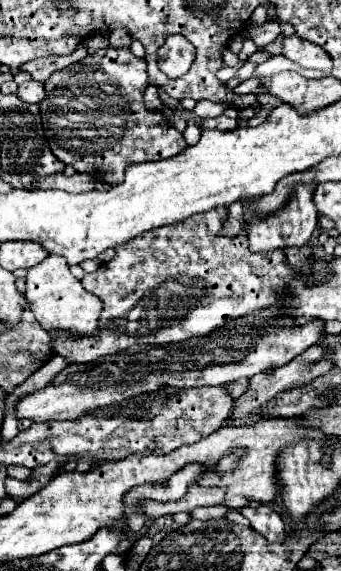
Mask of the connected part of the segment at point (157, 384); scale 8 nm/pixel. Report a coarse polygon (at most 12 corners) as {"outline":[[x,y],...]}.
{"outline":[[274,307],[206,337],[132,345],[22,397],[18,419],[78,419],[166,387],[218,387],[312,347]]}

